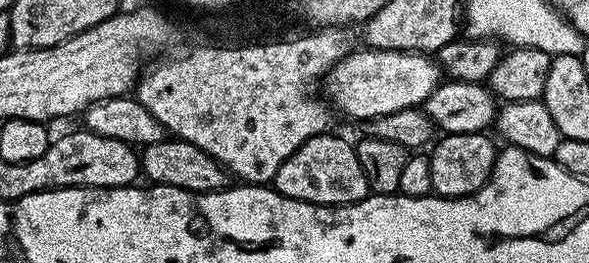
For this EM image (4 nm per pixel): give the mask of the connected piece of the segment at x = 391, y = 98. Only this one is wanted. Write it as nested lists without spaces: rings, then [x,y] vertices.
[[[353,49],[326,75],[331,105],[352,118],[371,120],[402,112],[402,108],[423,107],[430,92],[442,81],[441,67],[429,55],[417,54],[415,50],[363,49]]]

